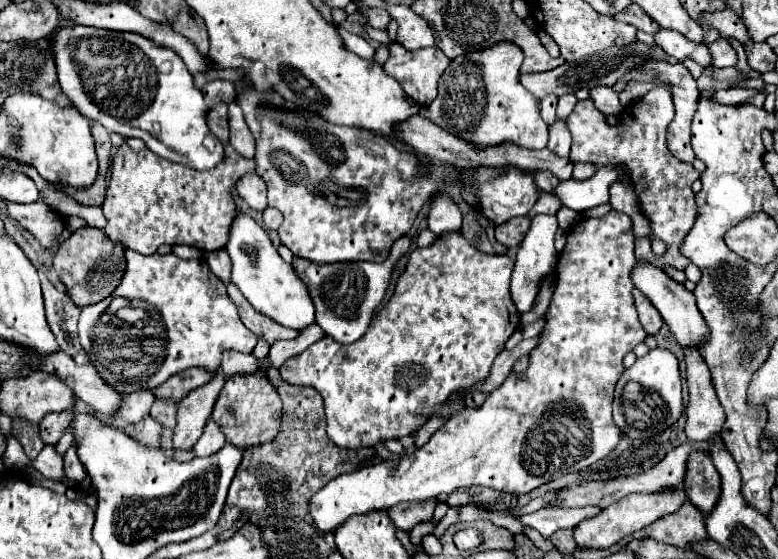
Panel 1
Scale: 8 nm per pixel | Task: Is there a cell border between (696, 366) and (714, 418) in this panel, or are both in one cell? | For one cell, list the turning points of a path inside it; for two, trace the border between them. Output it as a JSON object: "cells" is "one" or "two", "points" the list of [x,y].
{"cells":"one","points":[[696,406]]}

